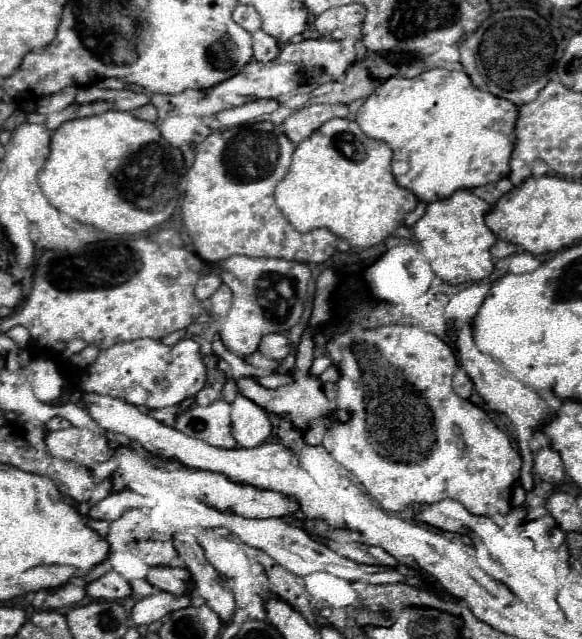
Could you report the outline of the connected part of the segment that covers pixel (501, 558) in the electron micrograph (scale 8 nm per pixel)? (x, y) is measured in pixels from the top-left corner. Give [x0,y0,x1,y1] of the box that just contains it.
[412,498,558,608]

